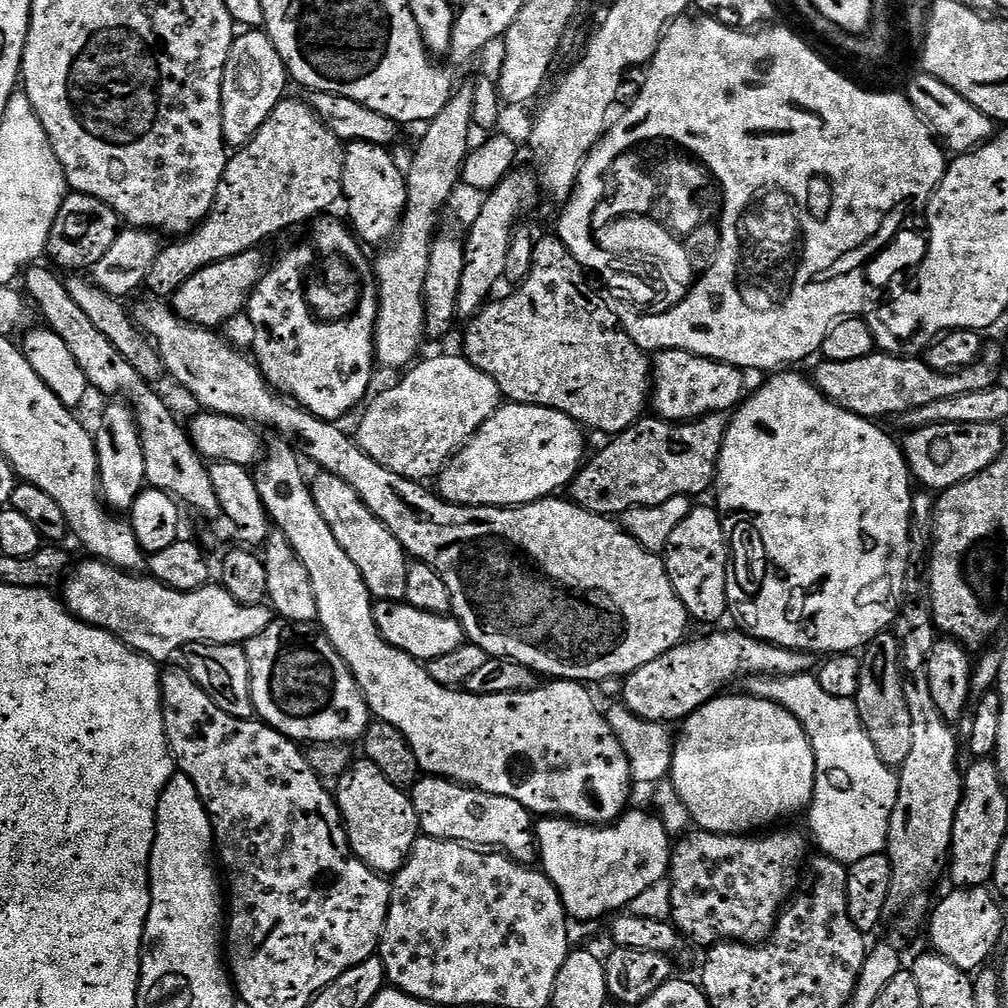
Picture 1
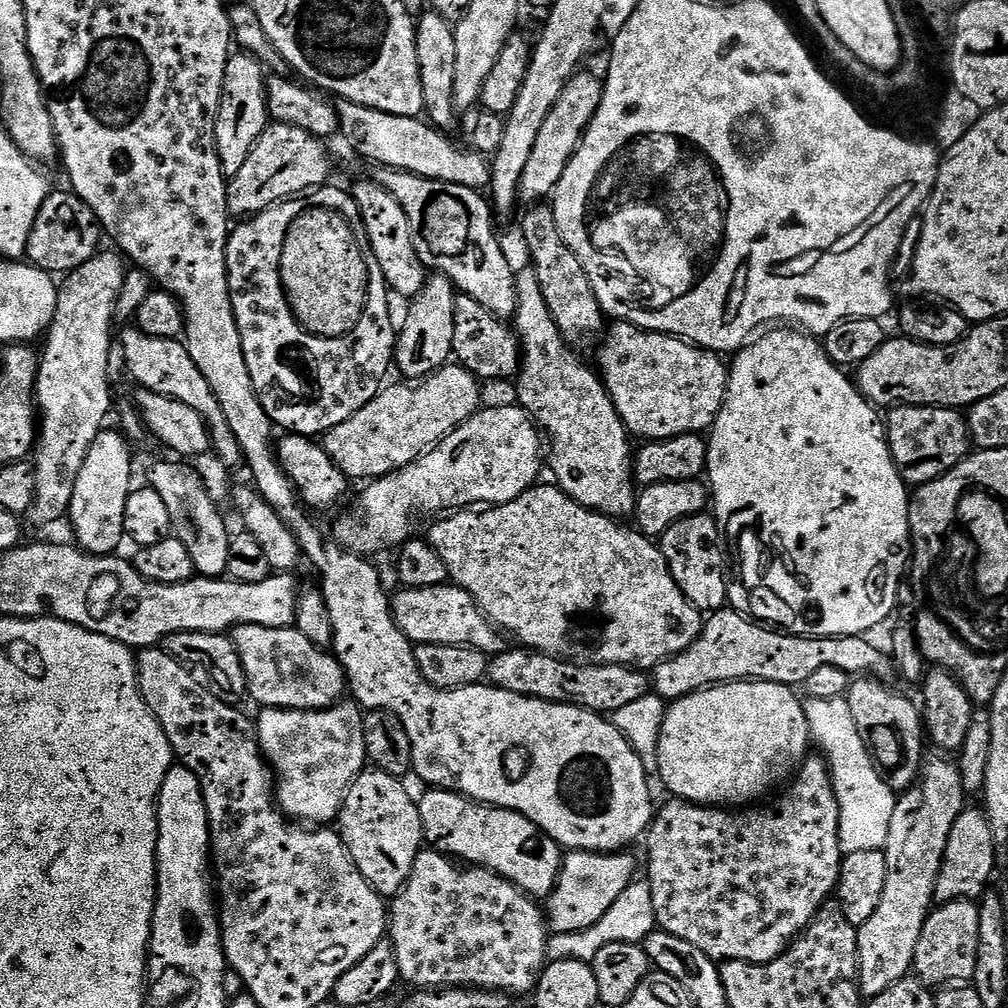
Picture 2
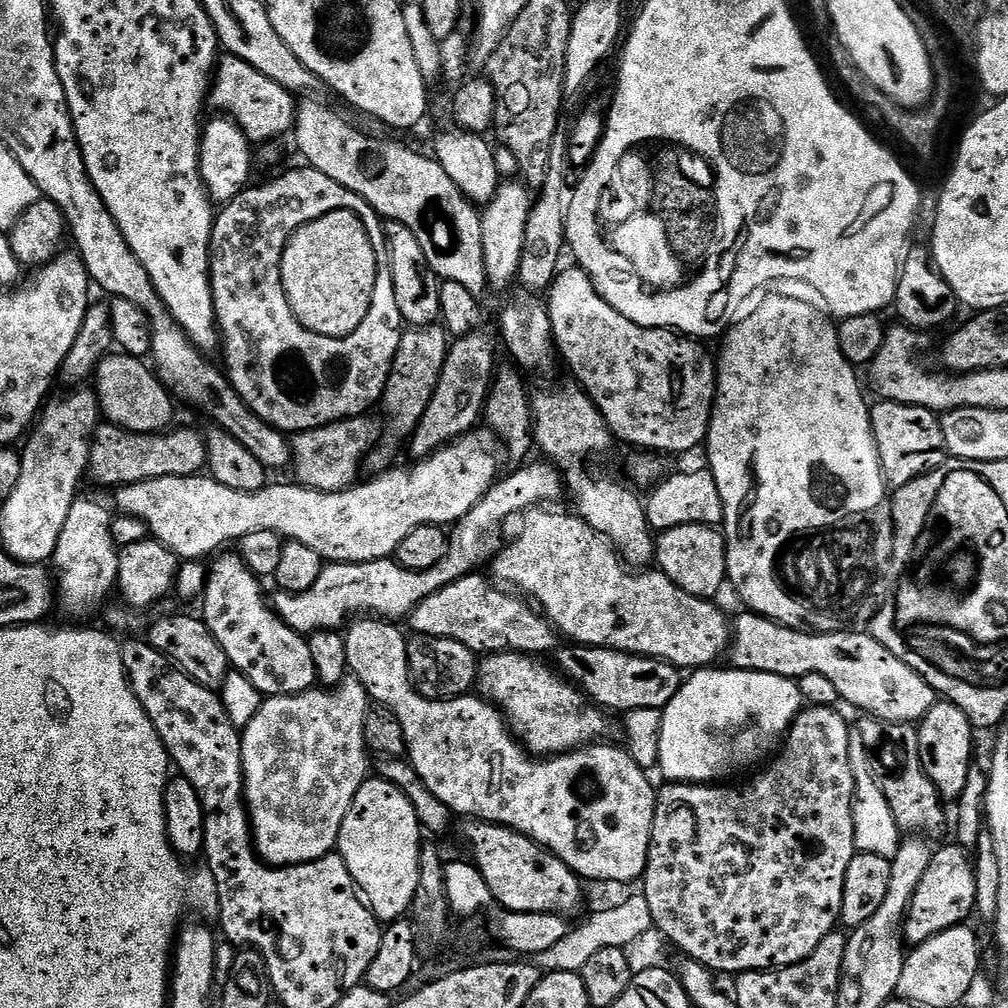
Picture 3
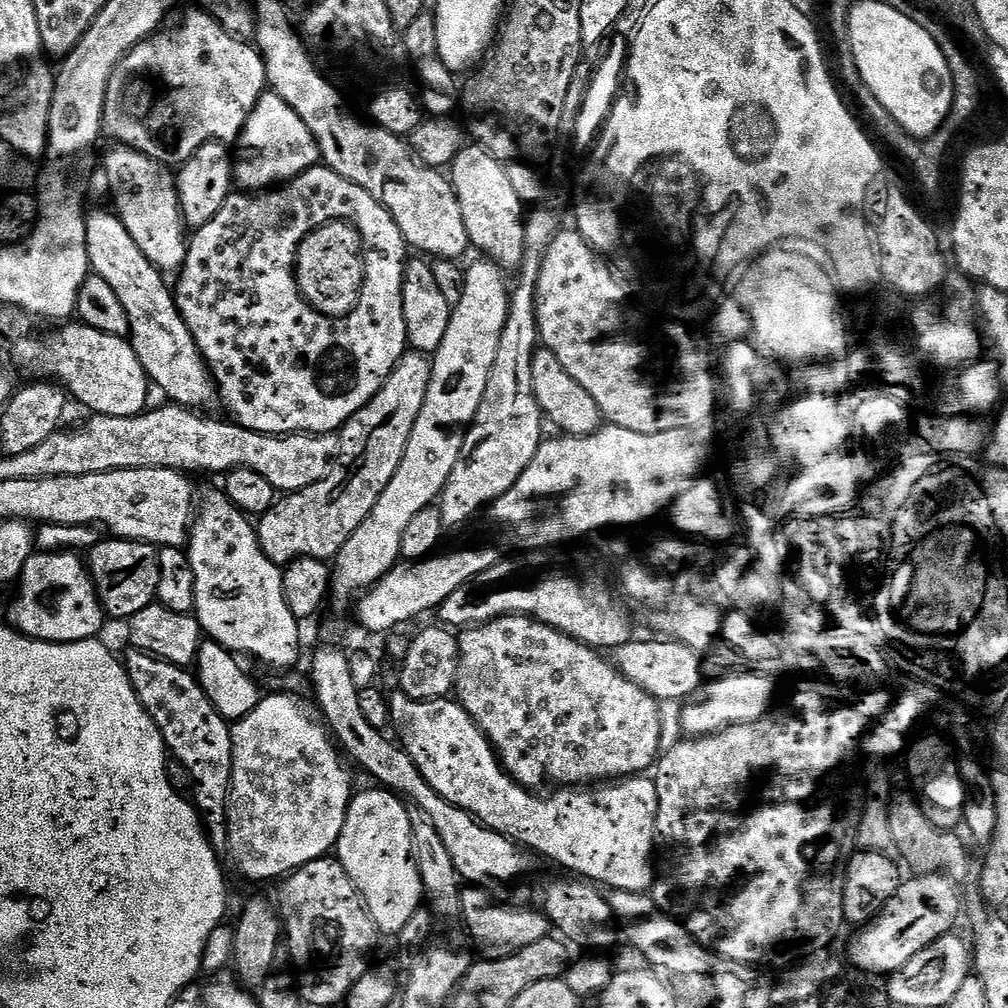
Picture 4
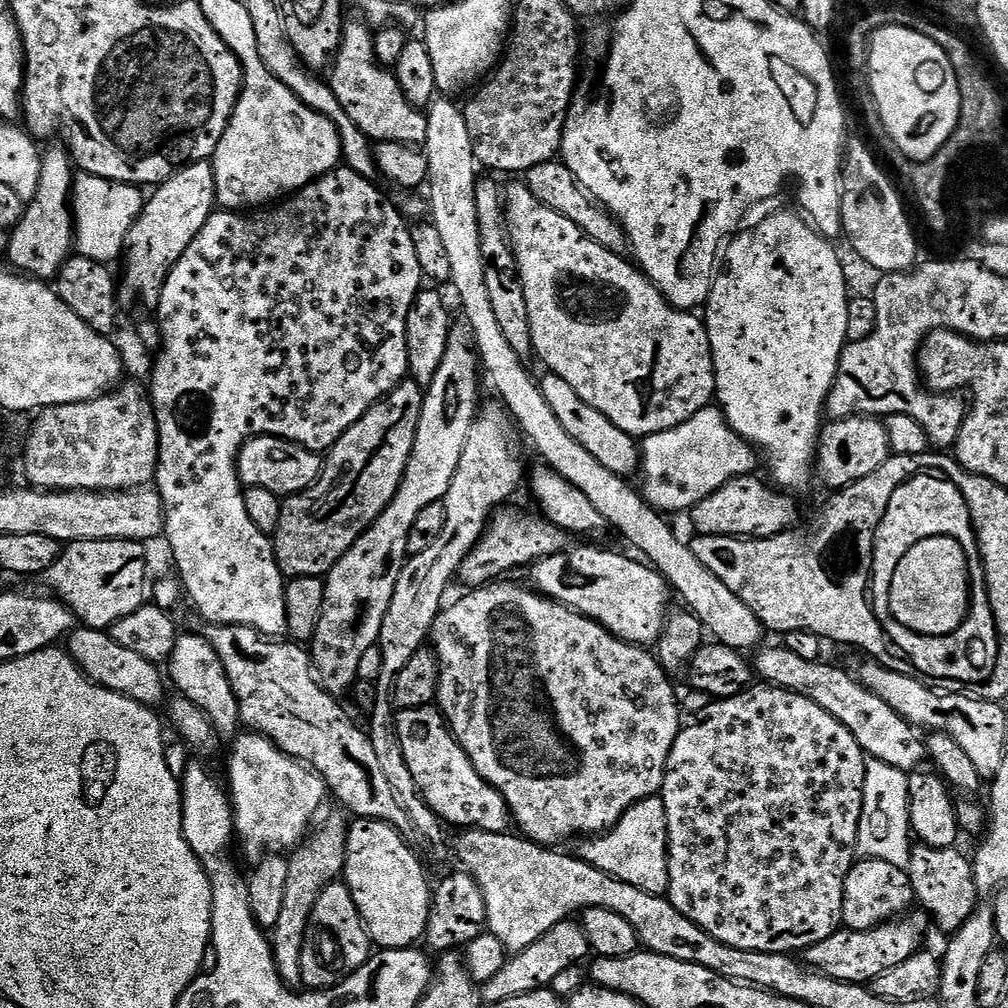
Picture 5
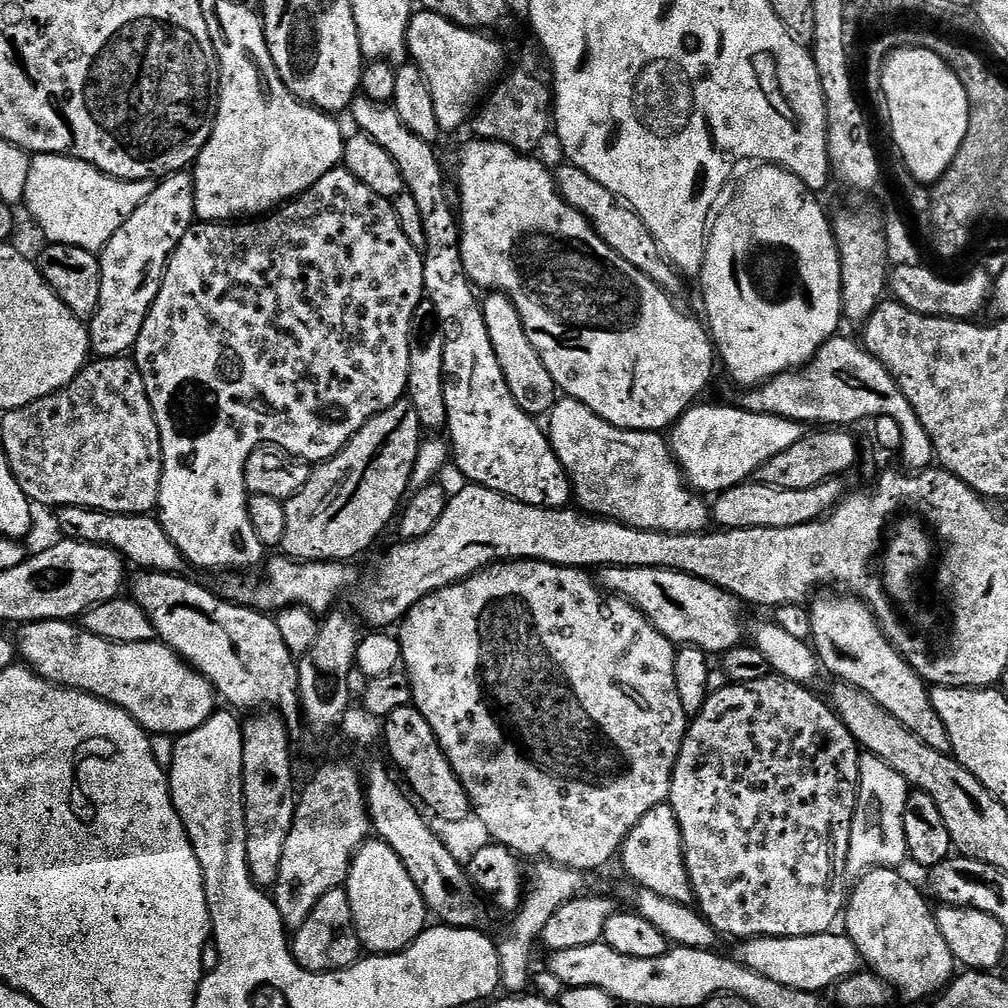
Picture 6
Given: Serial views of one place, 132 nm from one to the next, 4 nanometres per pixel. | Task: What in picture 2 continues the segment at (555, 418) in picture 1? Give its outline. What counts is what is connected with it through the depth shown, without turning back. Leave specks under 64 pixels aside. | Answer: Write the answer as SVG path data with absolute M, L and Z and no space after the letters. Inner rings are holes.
M481 407L465 424L457 426L445 440L419 456L410 466L371 481L365 487L368 489L357 498L356 505L345 516L337 518L334 533L336 543L357 554L380 552L383 548L396 550L413 535L412 519L415 516L436 518L441 514L468 510L473 506L495 506L514 502L514 498L528 491L541 479L540 438L542 440L540 428L523 408Z

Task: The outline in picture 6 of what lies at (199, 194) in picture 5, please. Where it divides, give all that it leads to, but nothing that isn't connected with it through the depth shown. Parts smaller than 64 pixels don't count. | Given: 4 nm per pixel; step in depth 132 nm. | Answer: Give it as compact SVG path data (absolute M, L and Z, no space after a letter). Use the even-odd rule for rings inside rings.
M173 172L157 183L150 198L146 198L146 202L122 222L122 230L106 242L104 251L99 253L102 294L98 310L87 325L88 342L97 357L124 356L135 349L138 334L142 334L142 322L146 322L154 298L158 298L168 260L195 220L192 173Z

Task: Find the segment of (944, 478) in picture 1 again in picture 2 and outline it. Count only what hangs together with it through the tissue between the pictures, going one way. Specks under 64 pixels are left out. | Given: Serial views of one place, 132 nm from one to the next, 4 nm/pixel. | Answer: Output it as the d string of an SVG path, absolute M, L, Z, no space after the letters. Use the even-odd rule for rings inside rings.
M893 408L886 416L886 431L896 468L909 486L926 484L946 475L970 452L968 421L963 411L954 408Z

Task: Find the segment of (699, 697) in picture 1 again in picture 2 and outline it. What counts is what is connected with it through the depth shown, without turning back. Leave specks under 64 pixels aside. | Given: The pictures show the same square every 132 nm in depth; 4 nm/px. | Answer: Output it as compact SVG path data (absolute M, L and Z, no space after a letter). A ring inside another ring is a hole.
M725 606L719 612L711 613L704 621L700 636L684 652L672 656L656 665L650 676L650 684L655 695L665 702L675 702L701 692L703 688L714 688L718 684L739 684L765 680L771 684L804 686L812 674L824 666L837 667L847 672L852 678L888 678L894 672L894 664L887 655L884 656L864 636L809 636L807 634L789 634L784 630L773 630L763 623L749 618L745 613Z

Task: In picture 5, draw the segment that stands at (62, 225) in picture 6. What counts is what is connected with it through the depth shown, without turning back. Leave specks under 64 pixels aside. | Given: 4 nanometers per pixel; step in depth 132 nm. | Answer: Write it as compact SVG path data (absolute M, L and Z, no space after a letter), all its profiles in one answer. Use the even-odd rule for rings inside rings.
M80 174L75 177L71 185L72 219L74 221L74 248L79 255L86 258L94 258L94 262L102 262L111 265L112 260L119 261L124 251L124 239L126 234L134 226L136 219L140 217L140 211L144 208L145 193L135 184L119 184L106 178Z

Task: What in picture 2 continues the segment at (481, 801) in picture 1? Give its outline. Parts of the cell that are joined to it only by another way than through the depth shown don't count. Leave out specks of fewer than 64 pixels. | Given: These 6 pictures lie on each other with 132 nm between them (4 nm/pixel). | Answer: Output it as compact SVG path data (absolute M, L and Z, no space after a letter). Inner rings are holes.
M445 788L428 790L424 797L419 797L418 807L429 849L442 852L465 865L490 870L533 898L547 898L556 889L565 853L560 844L534 826L530 818L505 808L478 804L467 796L447 792Z

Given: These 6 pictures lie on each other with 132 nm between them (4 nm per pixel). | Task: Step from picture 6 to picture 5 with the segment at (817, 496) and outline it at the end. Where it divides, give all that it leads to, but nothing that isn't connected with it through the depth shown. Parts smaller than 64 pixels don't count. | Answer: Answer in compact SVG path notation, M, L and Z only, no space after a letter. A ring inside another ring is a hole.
M759 475L739 476L726 486L714 490L690 510L692 524L699 535L722 535L770 539L780 532L787 532L796 520L796 504L787 491L777 490L771 483L763 484Z

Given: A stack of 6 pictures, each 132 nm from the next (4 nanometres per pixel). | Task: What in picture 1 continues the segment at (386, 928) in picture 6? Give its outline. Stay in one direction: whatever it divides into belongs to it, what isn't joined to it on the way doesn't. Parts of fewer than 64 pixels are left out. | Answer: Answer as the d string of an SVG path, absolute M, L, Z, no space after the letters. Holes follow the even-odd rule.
M357 759L334 788L336 805L344 817L348 831L348 845L363 864L381 874L395 874L408 860L418 839L416 811L411 795L405 789L394 786L370 761Z

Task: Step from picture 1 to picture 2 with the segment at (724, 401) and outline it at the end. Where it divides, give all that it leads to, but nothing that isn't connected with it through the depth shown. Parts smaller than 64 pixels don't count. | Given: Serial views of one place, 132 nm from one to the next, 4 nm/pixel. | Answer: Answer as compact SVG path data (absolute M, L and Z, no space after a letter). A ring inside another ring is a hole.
M616 322L612 325L612 329L607 329L608 337L600 348L598 372L629 433L636 438L641 436L639 439L644 442L707 433L724 405L729 365L723 364L720 361L723 359L717 353L690 344L679 336L645 332L644 329L636 328L627 322Z

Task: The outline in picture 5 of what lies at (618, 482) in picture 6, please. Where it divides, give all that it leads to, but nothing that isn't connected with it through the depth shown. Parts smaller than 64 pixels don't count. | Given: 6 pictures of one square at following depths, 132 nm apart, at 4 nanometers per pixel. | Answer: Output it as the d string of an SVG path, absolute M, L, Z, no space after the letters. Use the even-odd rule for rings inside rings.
M544 374L544 377L539 377L538 383L542 398L546 398L550 410L554 410L554 415L558 422L562 422L566 434L570 434L570 438L574 438L578 446L586 446L586 450L590 450L590 454L594 454L594 458L598 458L598 462L606 466L606 470L614 470L614 474L628 478L632 471L635 473L639 469L642 448L637 437L626 434L626 430L618 430L618 426L614 426L614 422L610 422L606 414L594 410L590 402L582 402L582 398L574 394L574 389L564 379Z

